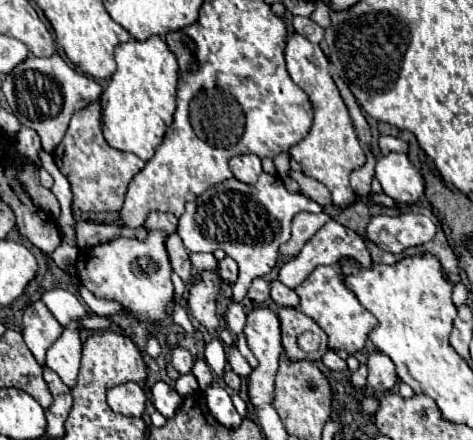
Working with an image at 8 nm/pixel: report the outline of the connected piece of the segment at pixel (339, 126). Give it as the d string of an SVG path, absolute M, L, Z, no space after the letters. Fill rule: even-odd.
M292 34L286 40L284 58L286 58L286 68L288 68L290 78L294 80L294 84L298 84L308 94L312 108L314 108L314 124L308 136L296 146L292 146L288 150L288 156L294 158L302 166L304 176L310 176L326 184L326 188L332 194L332 206L342 210L356 200L350 188L350 180L348 180L350 172L364 166L366 162L366 156L354 132L348 108L328 72L328 60L318 44L312 44L308 38L300 34Z

